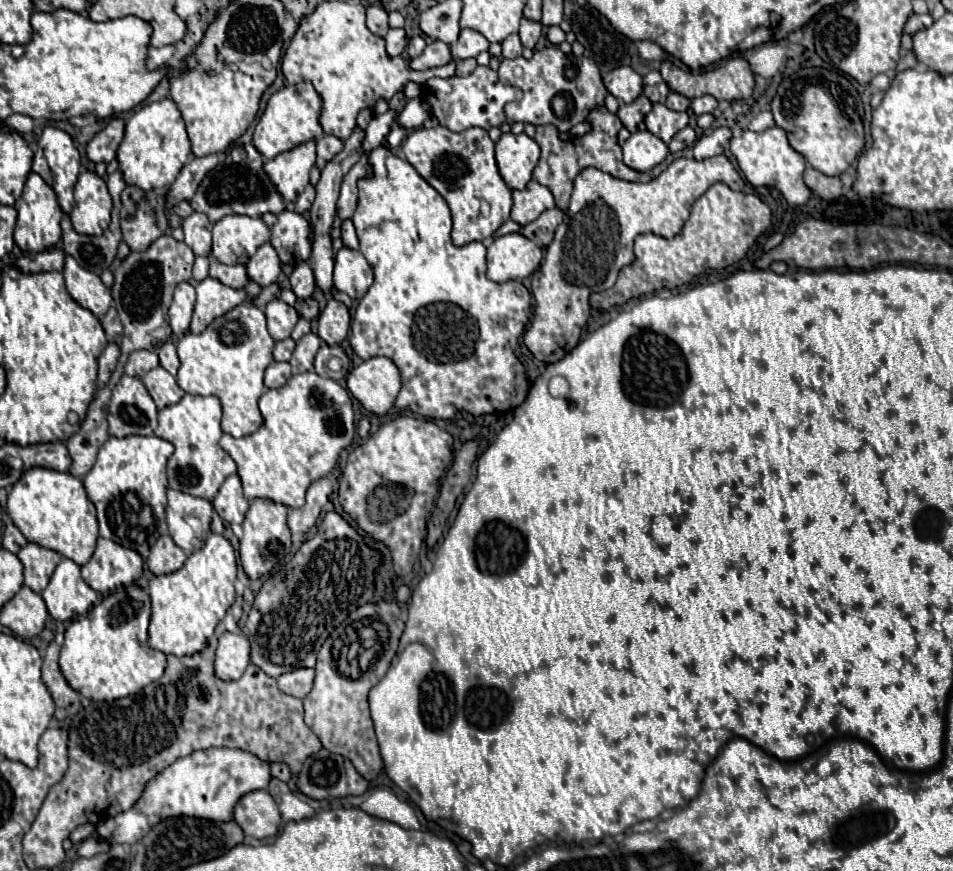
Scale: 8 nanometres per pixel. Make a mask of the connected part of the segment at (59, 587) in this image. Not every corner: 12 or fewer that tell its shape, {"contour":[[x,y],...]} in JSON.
{"contour":[[64,558],[42,598],[54,620],[88,612],[98,594]]}

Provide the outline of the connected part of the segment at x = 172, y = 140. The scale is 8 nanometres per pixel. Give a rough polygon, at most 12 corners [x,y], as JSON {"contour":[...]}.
{"contour":[[172,98],[142,106],[118,148],[126,184],[168,188],[192,154]]}

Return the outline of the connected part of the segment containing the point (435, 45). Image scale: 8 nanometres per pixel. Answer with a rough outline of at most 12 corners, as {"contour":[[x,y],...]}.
{"contour":[[432,40],[424,52],[410,60],[412,70],[436,68],[450,62],[450,48]]}

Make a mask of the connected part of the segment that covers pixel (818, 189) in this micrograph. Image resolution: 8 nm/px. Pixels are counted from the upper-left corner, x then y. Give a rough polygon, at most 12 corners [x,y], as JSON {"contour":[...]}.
{"contour":[[810,166],[804,182],[814,194],[832,200],[842,194],[838,176],[826,176]]}

